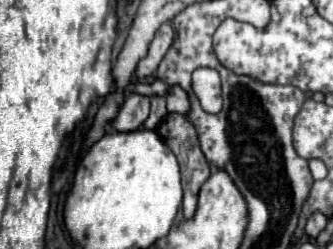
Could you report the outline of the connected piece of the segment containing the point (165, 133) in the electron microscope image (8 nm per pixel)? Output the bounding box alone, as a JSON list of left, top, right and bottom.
[155,113,211,219]

